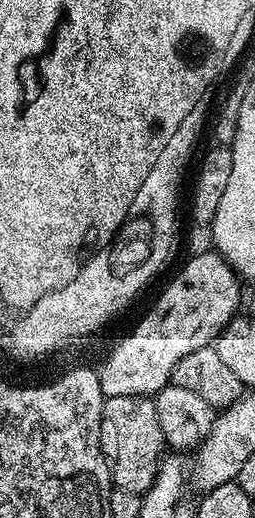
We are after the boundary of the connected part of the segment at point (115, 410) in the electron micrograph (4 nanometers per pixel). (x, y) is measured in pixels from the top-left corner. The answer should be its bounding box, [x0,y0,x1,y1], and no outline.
[100,394,164,495]

